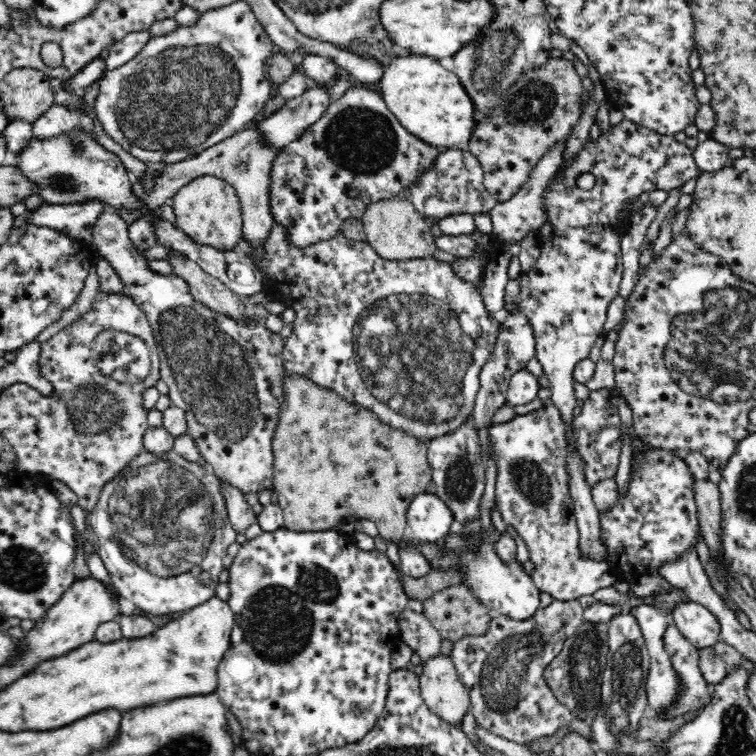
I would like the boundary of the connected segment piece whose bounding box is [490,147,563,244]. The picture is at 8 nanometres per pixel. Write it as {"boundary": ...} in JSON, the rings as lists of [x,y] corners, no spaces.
{"boundary":[[[557,147],[548,150],[537,166],[534,166],[528,182],[524,187],[520,188],[520,192],[517,192],[510,200],[495,206],[490,213],[493,225],[492,236],[500,239],[504,244],[514,244],[514,242],[519,244],[526,234],[530,234],[532,230],[537,231],[548,223],[549,217],[543,210],[542,190],[548,186],[552,176],[559,170],[562,161],[563,153],[561,148]]]}

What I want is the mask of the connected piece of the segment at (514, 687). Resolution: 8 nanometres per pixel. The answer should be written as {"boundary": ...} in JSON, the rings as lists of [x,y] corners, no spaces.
{"boundary":[[[554,599],[549,606],[538,609],[534,616],[526,620],[518,621],[495,613],[483,635],[463,636],[453,644],[448,657],[470,696],[472,708],[470,712],[476,719],[476,725],[506,740],[527,745],[538,740],[538,737],[553,735],[570,724],[575,717],[568,707],[561,704],[556,694],[550,691],[550,687],[544,681],[543,670],[560,654],[565,640],[572,638],[577,628],[585,622],[583,610],[578,599],[568,601]]]}

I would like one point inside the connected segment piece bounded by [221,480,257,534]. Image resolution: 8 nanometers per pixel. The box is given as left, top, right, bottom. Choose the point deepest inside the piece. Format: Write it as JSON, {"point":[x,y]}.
{"point":[241,515]}

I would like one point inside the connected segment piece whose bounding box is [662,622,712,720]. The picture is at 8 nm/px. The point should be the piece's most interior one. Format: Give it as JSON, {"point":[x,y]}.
{"point":[684,655]}

